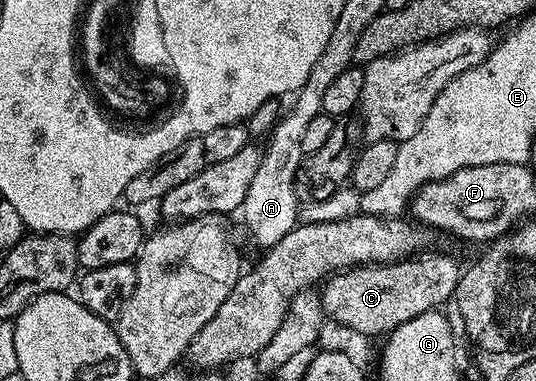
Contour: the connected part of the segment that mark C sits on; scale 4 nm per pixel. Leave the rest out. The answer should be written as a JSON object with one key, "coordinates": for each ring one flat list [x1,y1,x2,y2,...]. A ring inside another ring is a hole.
{"coordinates":[[430,254,399,263,351,267,329,276,320,291,325,318,335,319,362,335,385,336,404,325,404,321,441,308,441,303,449,304,458,284,460,266,450,255]]}

